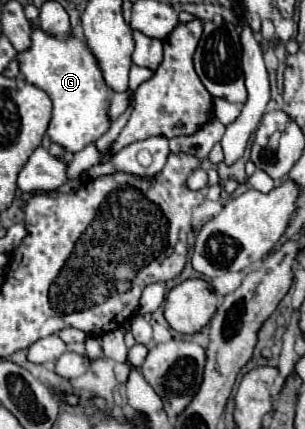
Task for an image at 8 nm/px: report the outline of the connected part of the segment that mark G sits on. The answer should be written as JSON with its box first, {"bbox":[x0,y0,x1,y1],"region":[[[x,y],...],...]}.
{"bbox":[16,25,112,153],"region":[[[36,25],[32,27],[32,45],[24,53],[18,53],[16,61],[24,79],[46,91],[52,99],[52,119],[46,131],[52,143],[58,143],[68,153],[78,153],[86,145],[96,143],[100,135],[110,129],[108,97],[112,91],[104,83],[102,69],[84,39],[76,35],[58,39]]]}

